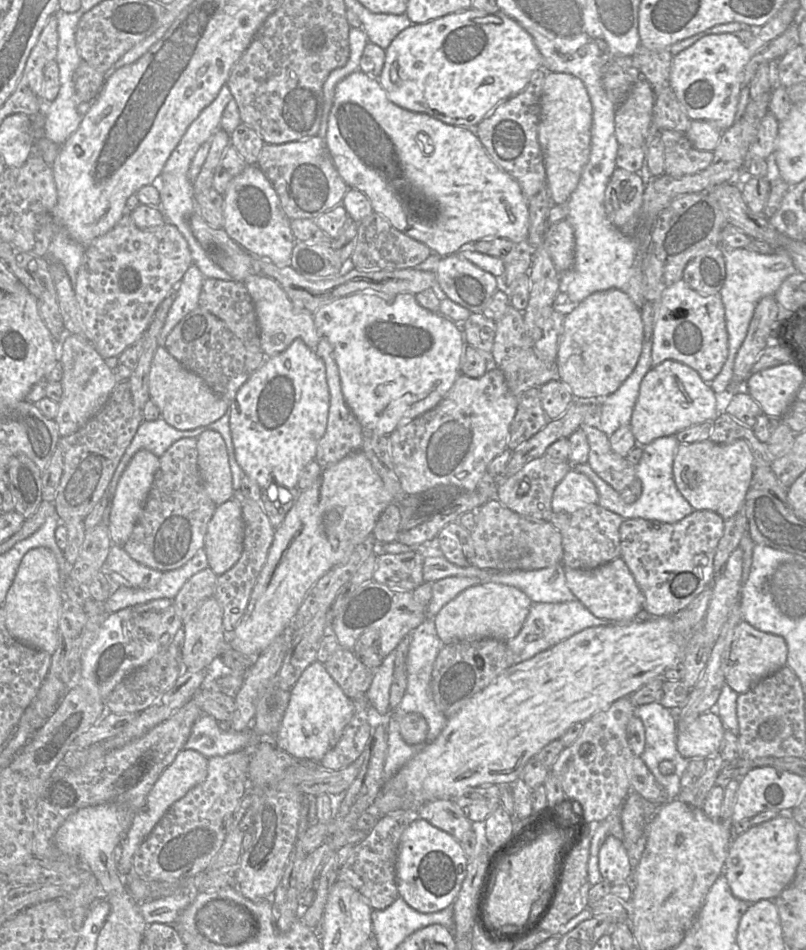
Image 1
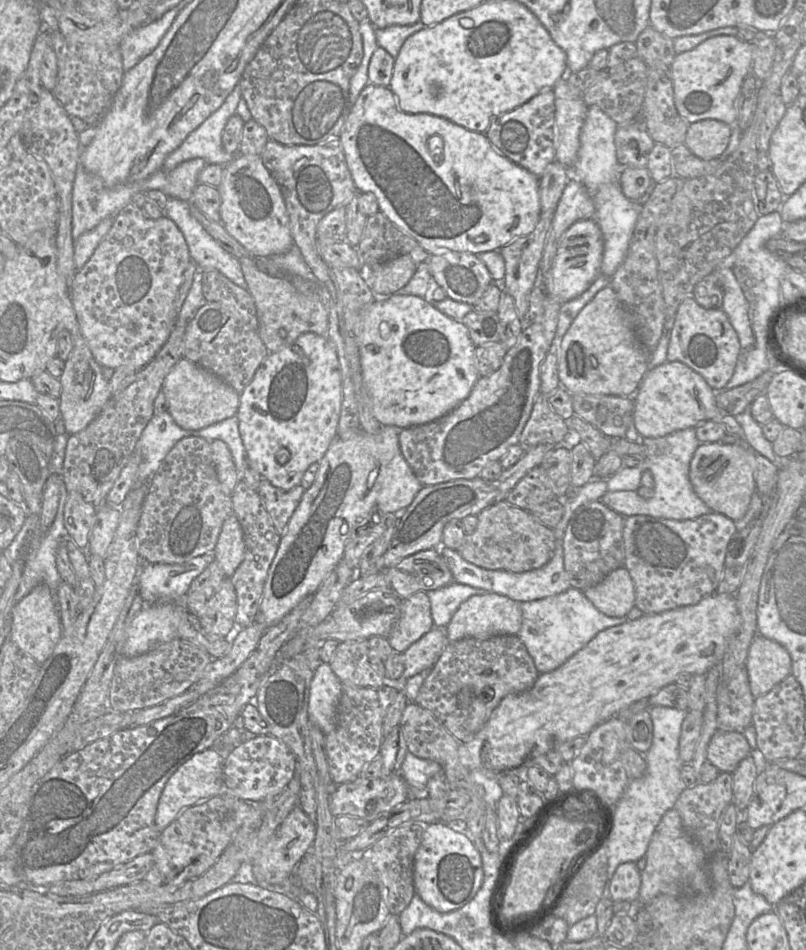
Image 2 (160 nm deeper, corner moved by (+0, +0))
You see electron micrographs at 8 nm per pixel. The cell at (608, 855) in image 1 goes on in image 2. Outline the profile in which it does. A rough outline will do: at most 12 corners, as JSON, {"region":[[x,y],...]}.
{"region":[[620,864],[610,881],[612,901],[636,902],[641,872]]}

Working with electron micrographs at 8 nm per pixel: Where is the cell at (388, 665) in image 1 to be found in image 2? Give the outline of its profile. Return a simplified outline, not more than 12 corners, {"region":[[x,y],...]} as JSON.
{"region":[[431,629],[403,653],[405,670],[384,686],[404,692],[407,679],[431,671],[448,643]]}

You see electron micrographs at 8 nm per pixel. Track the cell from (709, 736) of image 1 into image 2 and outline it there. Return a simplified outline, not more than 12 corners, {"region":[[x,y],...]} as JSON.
{"region":[[717,730],[707,761],[732,774],[752,753],[742,733]]}

